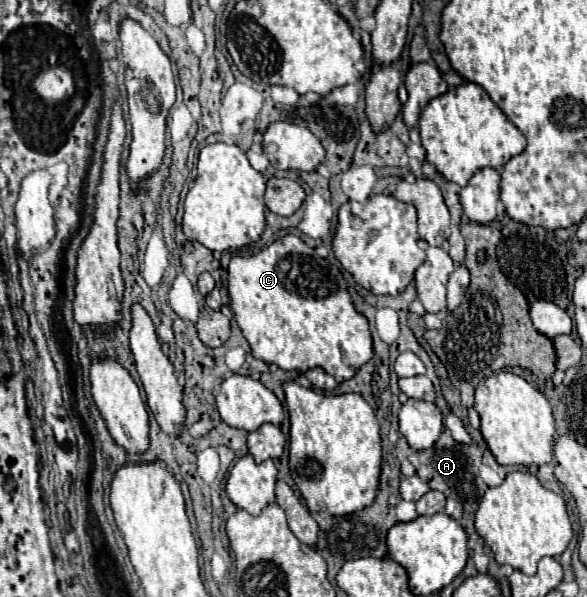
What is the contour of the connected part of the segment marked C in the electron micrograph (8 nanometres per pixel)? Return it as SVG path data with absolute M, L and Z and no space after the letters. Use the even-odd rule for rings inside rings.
M294 234L278 238L256 256L234 256L228 264L228 294L236 324L248 340L252 356L266 364L278 364L282 370L298 372L320 366L340 382L352 378L374 354L368 320L356 312L340 268L320 258L314 248Z

